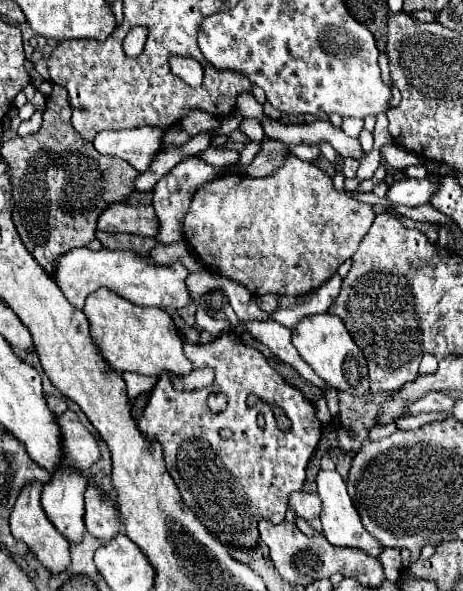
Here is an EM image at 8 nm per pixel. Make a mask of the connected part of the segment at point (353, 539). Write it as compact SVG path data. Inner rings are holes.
M320 470L316 476L316 486L318 486L318 496L322 500L322 512L320 512L322 530L324 530L324 536L328 538L328 542L334 546L360 548L360 550L368 552L370 556L378 556L382 552L382 544L376 538L372 538L366 532L366 528L362 526L360 516L346 492L346 482L342 480L342 476L336 470Z

